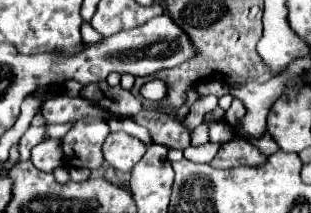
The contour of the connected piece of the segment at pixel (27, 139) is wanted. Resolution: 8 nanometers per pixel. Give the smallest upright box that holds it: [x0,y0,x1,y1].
[19,125,46,161]

